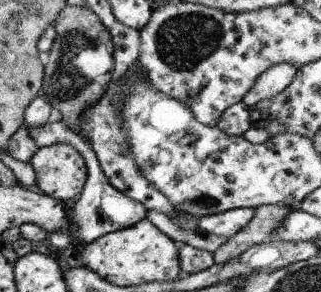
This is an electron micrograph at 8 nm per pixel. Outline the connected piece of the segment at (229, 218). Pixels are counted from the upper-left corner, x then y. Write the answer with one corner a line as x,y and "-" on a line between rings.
235,208
234,210
200,217
196,223
199,231
230,238
249,223
255,212
256,209
254,208

